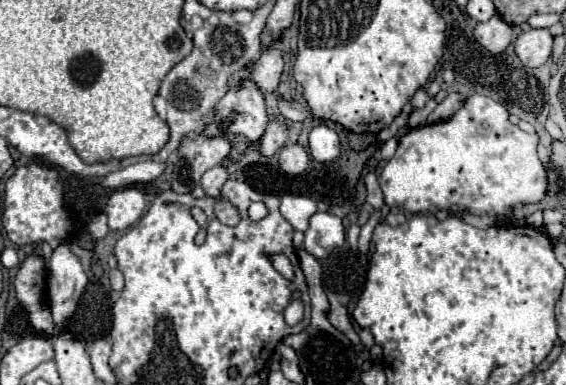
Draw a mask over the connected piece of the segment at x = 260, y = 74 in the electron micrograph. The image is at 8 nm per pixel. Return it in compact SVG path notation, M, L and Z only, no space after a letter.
M273 42L267 50L263 50L261 58L255 62L255 70L251 70L251 78L263 92L275 92L279 86L279 76L283 72L283 56L281 42Z

